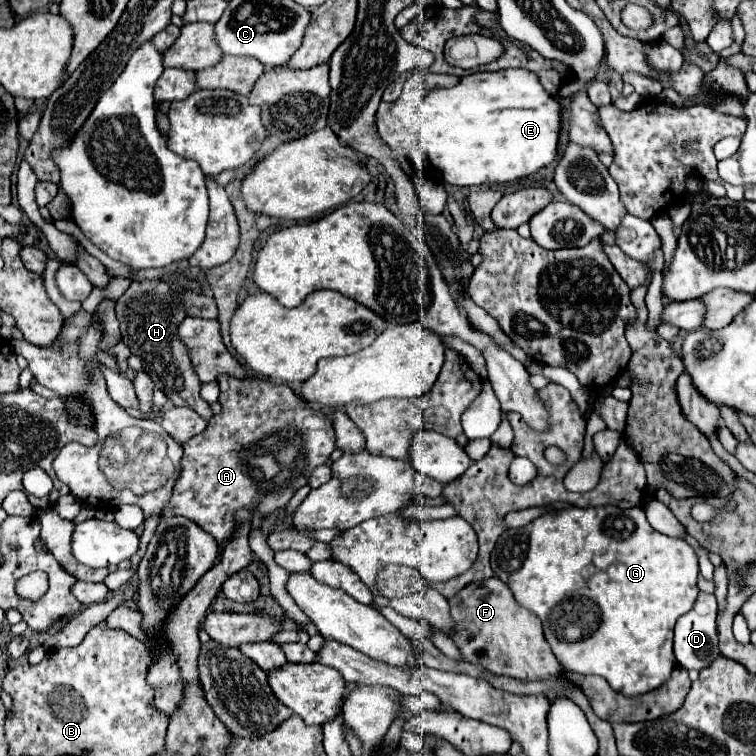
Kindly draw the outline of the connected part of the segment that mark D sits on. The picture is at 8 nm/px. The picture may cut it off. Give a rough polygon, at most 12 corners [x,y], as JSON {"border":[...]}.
{"border":[[699,593],[677,619],[675,657],[701,671],[717,649],[717,601]]}

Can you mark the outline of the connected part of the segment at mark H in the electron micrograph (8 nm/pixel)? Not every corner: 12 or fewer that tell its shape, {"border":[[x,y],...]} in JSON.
{"border":[[133,281],[117,299],[123,343],[155,387],[205,421],[171,281]]}

